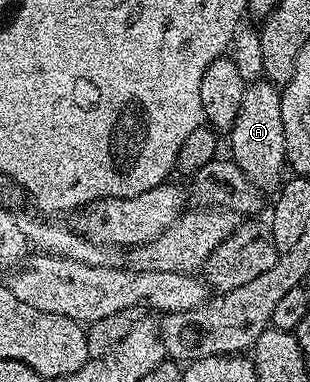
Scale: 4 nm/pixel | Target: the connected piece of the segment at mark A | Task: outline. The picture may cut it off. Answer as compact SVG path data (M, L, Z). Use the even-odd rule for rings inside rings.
M261 79L245 84L242 107L238 111L234 127L230 130L230 137L231 160L235 161L238 167L242 167L242 171L255 185L276 187L281 184L286 173L286 139L282 131L280 89L271 81Z

